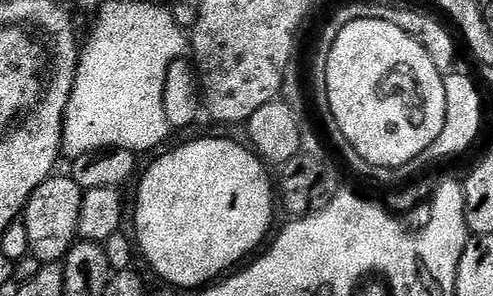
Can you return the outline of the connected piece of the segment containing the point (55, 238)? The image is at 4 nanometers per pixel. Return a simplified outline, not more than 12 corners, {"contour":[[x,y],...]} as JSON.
{"contour":[[49,176],[22,223],[41,265],[63,261],[78,240],[85,189]]}

